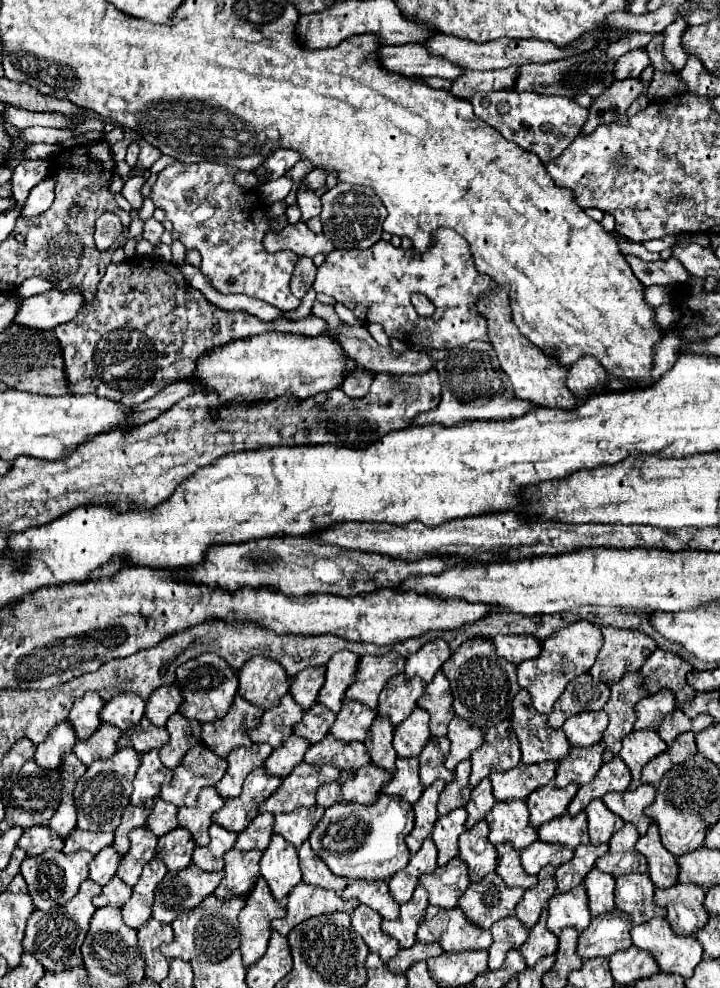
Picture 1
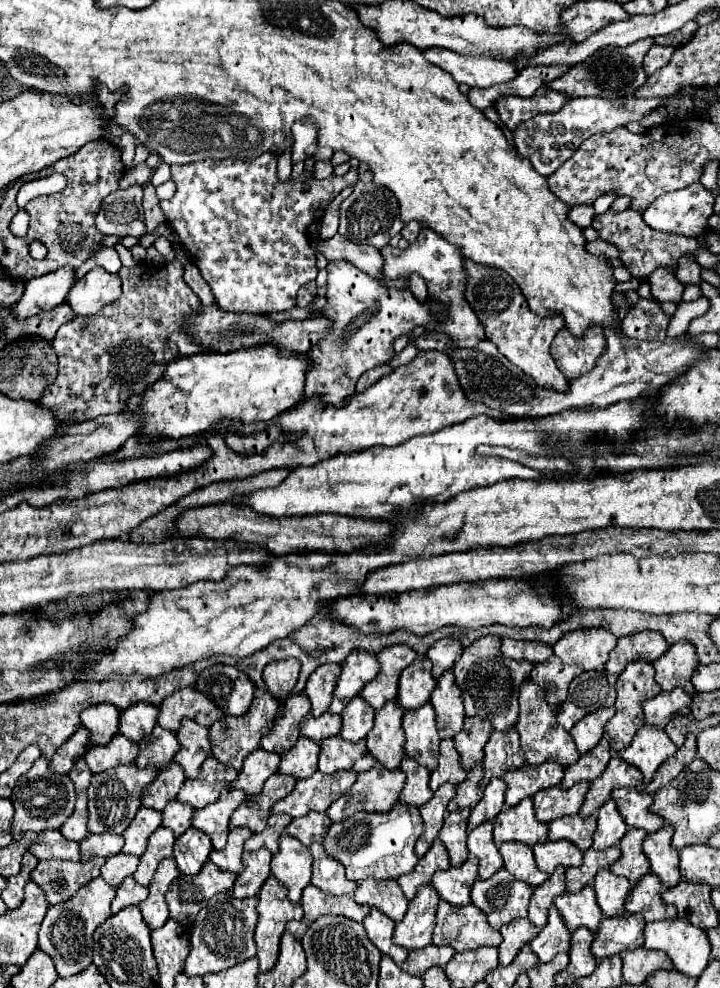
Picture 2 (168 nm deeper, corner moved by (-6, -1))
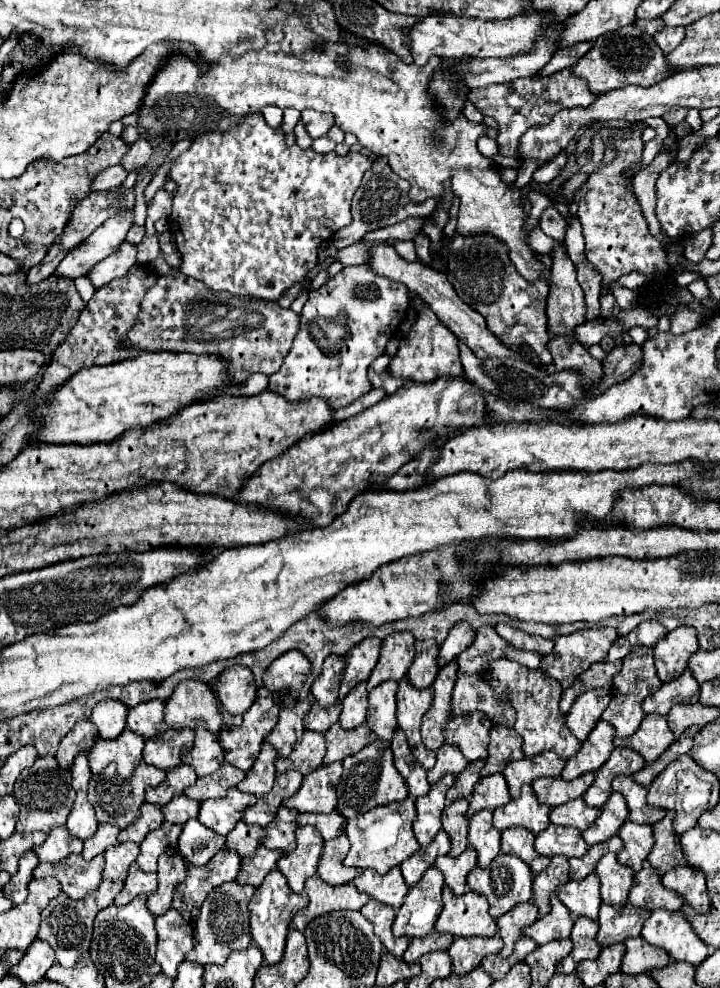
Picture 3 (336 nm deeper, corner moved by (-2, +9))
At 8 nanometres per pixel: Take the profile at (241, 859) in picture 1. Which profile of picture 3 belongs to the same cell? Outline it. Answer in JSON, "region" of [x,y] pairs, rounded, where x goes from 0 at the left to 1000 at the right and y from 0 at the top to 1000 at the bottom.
{"region":[[[358,856],[353,866],[347,868],[339,868],[336,870],[336,879],[333,879],[333,885],[328,889],[331,895],[347,895],[353,899],[358,899],[367,891],[367,887],[381,881],[383,877],[383,870],[392,866],[394,862],[389,860],[372,860],[367,856]]]}

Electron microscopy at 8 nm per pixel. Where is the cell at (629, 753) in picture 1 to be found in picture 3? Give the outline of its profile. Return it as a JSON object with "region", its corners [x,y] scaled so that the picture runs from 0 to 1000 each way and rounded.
{"region":[[[900,723],[878,745],[853,747],[856,755],[883,759],[900,773],[906,773],[933,751],[936,743],[928,737],[925,727],[917,723]]]}

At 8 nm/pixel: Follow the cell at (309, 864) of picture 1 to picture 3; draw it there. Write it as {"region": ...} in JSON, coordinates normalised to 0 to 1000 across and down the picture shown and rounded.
{"region":[[[472,844],[464,850],[450,852],[450,860],[442,872],[442,883],[439,887],[450,893],[456,893],[458,897],[472,897],[481,895],[486,891],[492,891],[503,881],[497,879],[478,879],[475,870],[483,862],[483,848],[478,844]]]}

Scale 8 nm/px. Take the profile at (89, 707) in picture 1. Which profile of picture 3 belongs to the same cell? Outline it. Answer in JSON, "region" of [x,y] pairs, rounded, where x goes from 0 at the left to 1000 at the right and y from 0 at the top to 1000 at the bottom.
{"region":[[[142,709],[131,715],[125,729],[133,733],[139,747],[161,747],[175,737],[175,713],[164,709]]]}

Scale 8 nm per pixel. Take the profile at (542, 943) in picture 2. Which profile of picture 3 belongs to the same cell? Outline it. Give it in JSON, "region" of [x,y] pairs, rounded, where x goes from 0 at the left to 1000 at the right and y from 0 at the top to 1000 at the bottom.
{"region":[[[772,907],[764,909],[764,915],[767,915],[767,921],[758,927],[747,929],[744,935],[728,939],[728,947],[739,949],[744,955],[761,955],[767,951],[781,951],[792,947],[792,941],[797,935],[792,923],[786,923],[786,917],[778,915]]]}

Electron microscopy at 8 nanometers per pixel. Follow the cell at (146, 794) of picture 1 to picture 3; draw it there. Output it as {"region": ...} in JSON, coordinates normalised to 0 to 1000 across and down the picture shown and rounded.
{"region":[[[250,773],[247,777],[239,777],[236,781],[231,781],[231,789],[219,794],[219,798],[203,800],[203,812],[228,816],[231,812],[236,812],[242,804],[253,804],[253,800],[269,791],[272,791],[269,777],[264,777],[261,773]]]}

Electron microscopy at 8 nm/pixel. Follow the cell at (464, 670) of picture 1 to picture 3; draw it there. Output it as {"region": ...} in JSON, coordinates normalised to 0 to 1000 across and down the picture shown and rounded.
{"region":[[[669,634],[669,636],[664,636],[661,644],[658,644],[658,650],[653,652],[653,656],[647,656],[633,666],[633,670],[636,670],[636,688],[633,688],[633,694],[631,694],[631,700],[628,700],[628,725],[667,719],[667,721],[672,721],[692,735],[703,735],[703,737],[714,735],[714,729],[717,729],[714,717],[708,715],[708,711],[703,706],[692,706],[686,702],[683,692],[681,692],[683,684],[681,684],[678,674],[681,674],[681,670],[694,668],[694,666],[706,666],[706,668],[722,670],[722,672],[728,672],[733,676],[747,676],[747,672],[753,668],[753,662],[747,662],[747,660],[731,660],[731,658],[708,654],[703,648],[697,648],[689,642],[686,634]]]}

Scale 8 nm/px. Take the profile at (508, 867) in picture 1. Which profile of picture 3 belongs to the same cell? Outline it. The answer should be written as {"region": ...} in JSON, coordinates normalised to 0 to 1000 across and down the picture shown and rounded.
{"region":[[[706,838],[697,842],[697,864],[714,864],[722,870],[728,870],[736,879],[739,885],[744,887],[756,879],[761,879],[764,868],[750,866],[742,862],[742,844],[731,838]]]}

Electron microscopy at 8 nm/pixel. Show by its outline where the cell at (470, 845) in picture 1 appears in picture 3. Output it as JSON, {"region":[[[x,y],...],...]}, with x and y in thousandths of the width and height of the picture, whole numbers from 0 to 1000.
{"region":[[[669,820],[653,828],[650,852],[664,862],[664,877],[675,879],[694,862],[694,842],[683,836],[683,820]]]}

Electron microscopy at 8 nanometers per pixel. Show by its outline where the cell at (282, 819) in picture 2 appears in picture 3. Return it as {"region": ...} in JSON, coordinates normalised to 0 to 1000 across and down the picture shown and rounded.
{"region":[[[386,818],[386,826],[367,838],[369,846],[364,848],[364,856],[375,860],[392,860],[403,862],[408,860],[408,840],[411,840],[411,820],[403,818]]]}

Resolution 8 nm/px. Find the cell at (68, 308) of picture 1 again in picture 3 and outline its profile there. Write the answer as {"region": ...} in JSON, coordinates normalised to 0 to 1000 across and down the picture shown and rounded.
{"region":[[[169,245],[161,255],[147,259],[147,263],[139,263],[139,267],[133,267],[122,275],[122,281],[131,289],[131,294],[136,294],[136,291],[153,287],[161,281],[169,281],[181,273],[181,269],[186,269],[186,267],[189,267],[186,247]]]}

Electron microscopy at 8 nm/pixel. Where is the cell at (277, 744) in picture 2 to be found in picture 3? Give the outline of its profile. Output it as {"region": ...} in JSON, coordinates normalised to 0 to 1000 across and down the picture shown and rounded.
{"region":[[[417,709],[414,713],[408,713],[408,717],[389,719],[389,729],[383,737],[375,741],[375,745],[369,745],[369,749],[383,757],[386,763],[400,765],[403,757],[419,747],[419,741],[422,741],[419,727],[428,717],[431,717],[428,709]]]}

